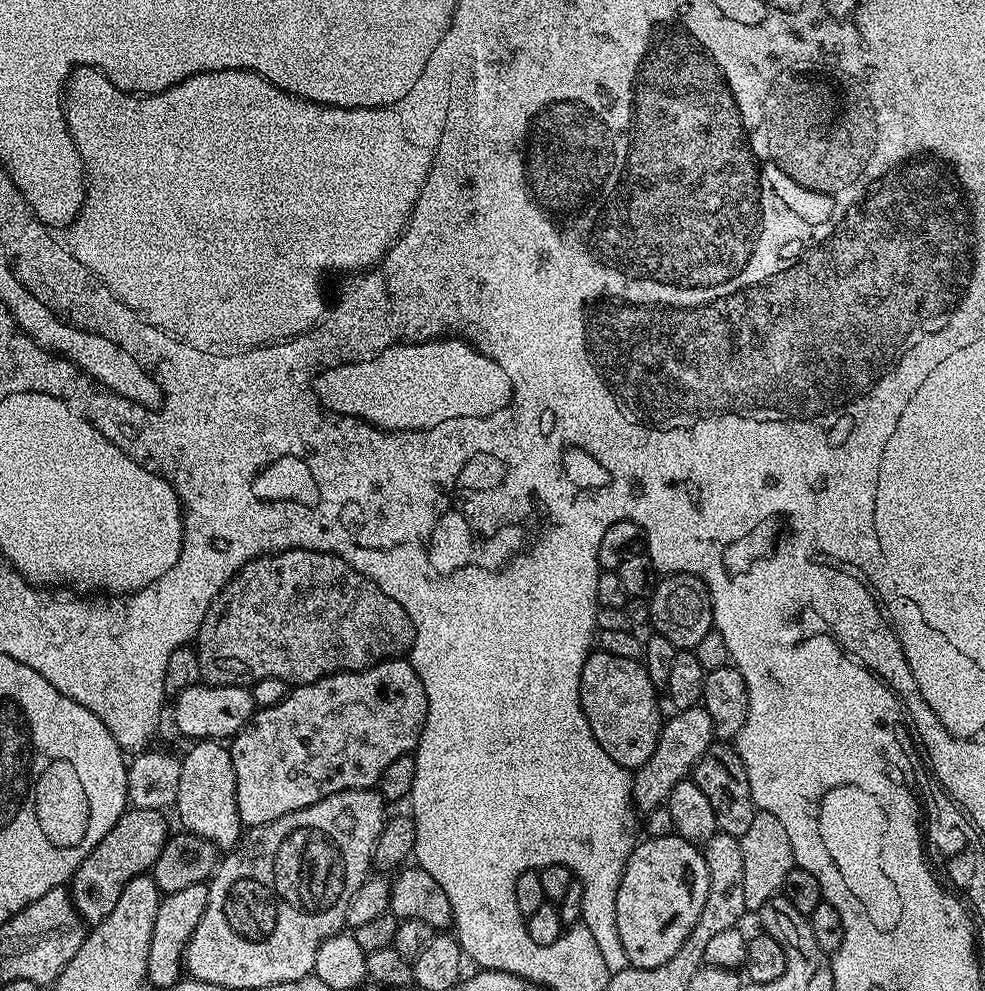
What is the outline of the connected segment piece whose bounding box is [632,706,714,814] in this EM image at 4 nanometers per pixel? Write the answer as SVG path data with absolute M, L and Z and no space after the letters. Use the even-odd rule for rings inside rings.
M702 706L681 708L663 721L658 746L654 754L641 768L635 769L632 782L632 803L644 814L653 812L667 801L670 790L678 786L678 782L689 779L696 763L706 754L706 750L714 742L710 714Z

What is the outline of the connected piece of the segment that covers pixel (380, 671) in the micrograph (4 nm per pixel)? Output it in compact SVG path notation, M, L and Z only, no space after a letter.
M404 658L383 660L381 664L375 664L373 668L367 668L361 672L336 672L333 676L324 676L313 684L295 685L282 702L269 708L256 710L250 717L248 724L230 740L234 778L238 782L238 814L241 825L257 828L263 824L269 824L286 814L294 814L306 806L314 806L314 802L342 790L375 789L380 783L380 776L395 759L415 753L424 729L427 713L428 703L426 702L426 690L422 686L422 678L418 678L414 666Z

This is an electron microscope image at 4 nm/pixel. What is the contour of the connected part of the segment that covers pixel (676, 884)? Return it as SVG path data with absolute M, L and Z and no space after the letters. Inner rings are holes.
M675 834L670 836L653 836L633 847L632 853L622 874L622 882L618 886L618 935L622 938L622 950L626 950L626 958L633 968L653 968L662 966L662 962L670 962L678 950L682 950L682 942L690 938L690 930L702 918L702 906L706 906L706 894L710 890L710 874L706 870L703 851Z

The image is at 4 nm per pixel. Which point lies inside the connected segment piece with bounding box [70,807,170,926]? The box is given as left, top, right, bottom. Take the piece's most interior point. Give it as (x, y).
(130, 848)

